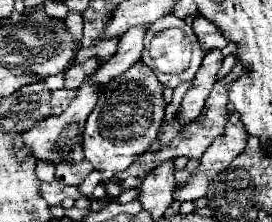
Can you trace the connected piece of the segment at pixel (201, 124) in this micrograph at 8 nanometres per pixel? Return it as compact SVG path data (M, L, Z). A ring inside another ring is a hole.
M237 62L235 68L233 68L221 82L217 82L217 84L213 86L213 90L211 90L211 94L209 94L209 98L207 98L207 102L205 102L203 114L201 114L193 124L187 124L187 128L179 128L179 120L177 120L177 118L173 120L173 124L163 122L163 126L161 126L161 130L159 130L159 136L155 138L155 142L151 144L151 148L149 148L137 162L133 162L127 170L119 172L117 178L107 184L107 188L105 188L105 190L107 190L107 196L109 196L109 198L117 198L117 196L119 196L121 192L125 192L125 190L139 188L139 186L141 186L141 180L143 180L153 168L157 168L159 164L163 164L163 162L167 162L167 160L171 160L171 158L177 158L177 156L187 156L189 160L201 158L203 152L205 152L205 148L207 148L217 136L221 136L223 130L225 130L227 118L229 118L229 116L227 116L227 114L229 114L229 112L227 112L227 104L229 104L229 100L227 100L229 84L231 84L233 80L237 80L237 76L239 76L241 72L243 72L241 62Z

